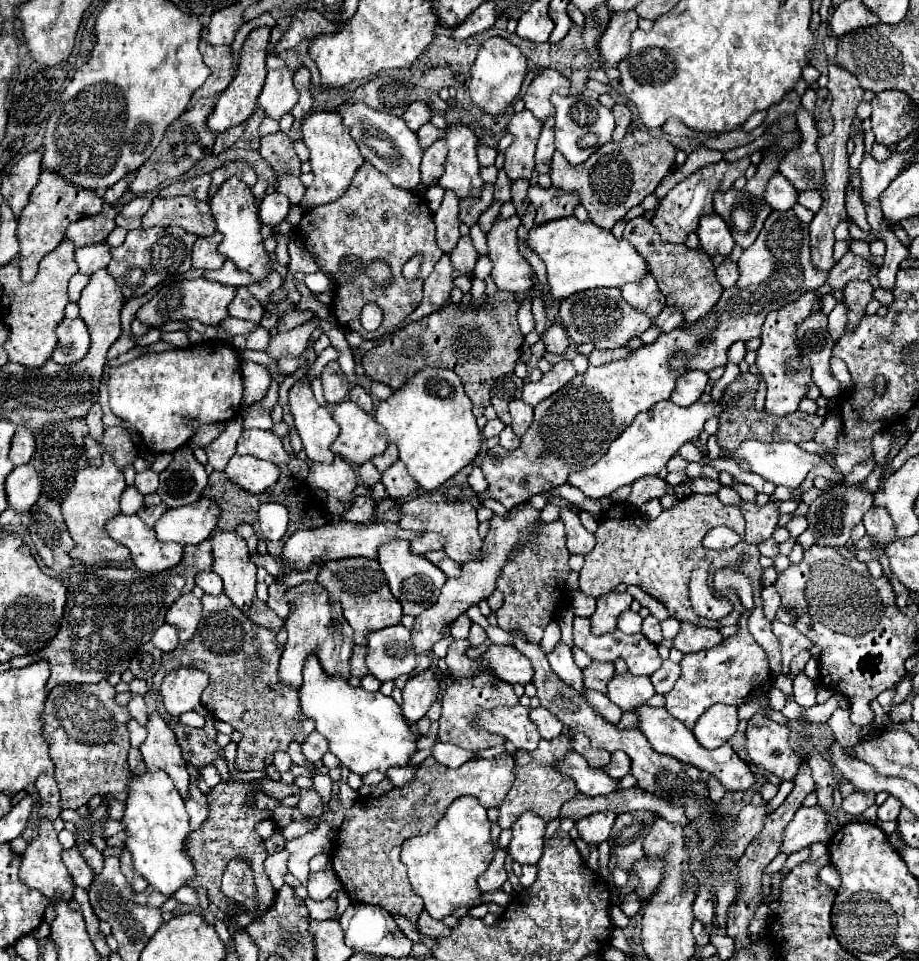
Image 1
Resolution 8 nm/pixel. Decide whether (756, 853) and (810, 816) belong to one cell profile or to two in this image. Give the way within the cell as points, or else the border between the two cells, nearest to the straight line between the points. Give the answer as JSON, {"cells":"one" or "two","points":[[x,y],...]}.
{"cells":"two","points":[[779,852],[779,844],[783,837],[783,828],[786,827],[786,825],[790,823],[790,821],[794,818],[796,811],[799,811],[803,807]]}

